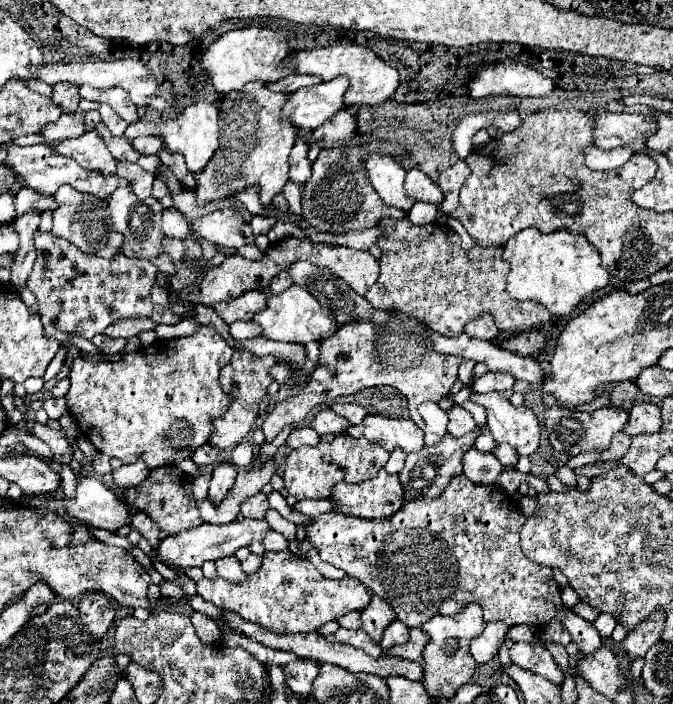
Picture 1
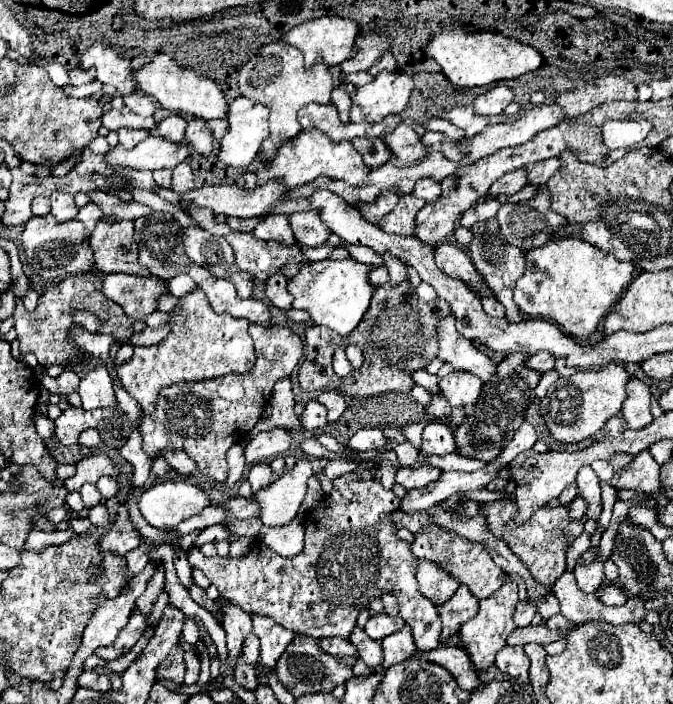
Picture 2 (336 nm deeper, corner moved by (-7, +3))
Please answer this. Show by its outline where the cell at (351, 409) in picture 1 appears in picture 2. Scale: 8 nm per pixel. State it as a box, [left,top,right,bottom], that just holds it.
[316,391,346,423]

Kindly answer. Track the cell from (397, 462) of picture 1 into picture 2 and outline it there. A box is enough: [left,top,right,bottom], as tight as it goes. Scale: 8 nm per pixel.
[396,443,418,467]

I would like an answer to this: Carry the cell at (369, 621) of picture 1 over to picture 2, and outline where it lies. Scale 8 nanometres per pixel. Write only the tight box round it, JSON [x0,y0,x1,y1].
[416,561,460,605]

